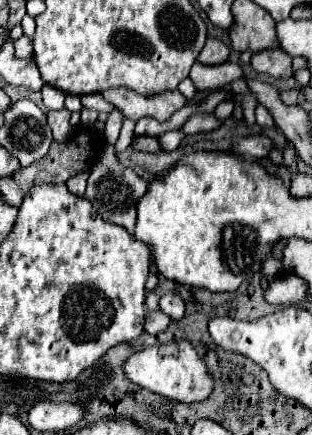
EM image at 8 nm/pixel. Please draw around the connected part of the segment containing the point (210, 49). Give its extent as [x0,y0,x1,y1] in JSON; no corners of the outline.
[197,39,229,65]

